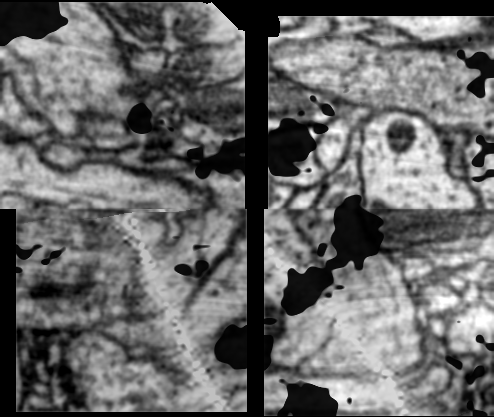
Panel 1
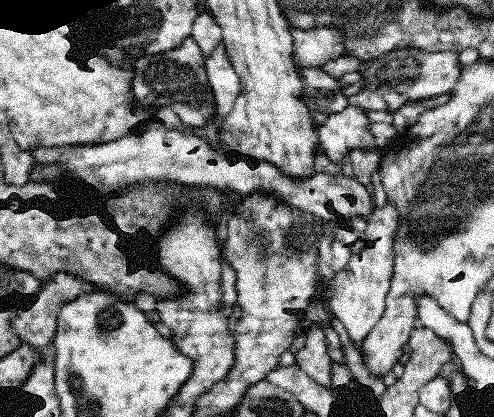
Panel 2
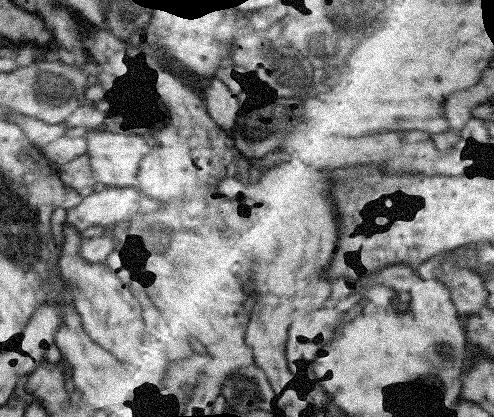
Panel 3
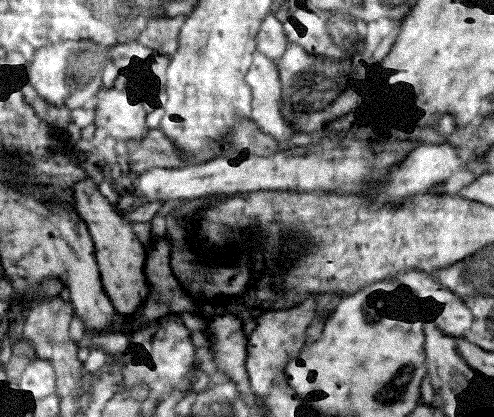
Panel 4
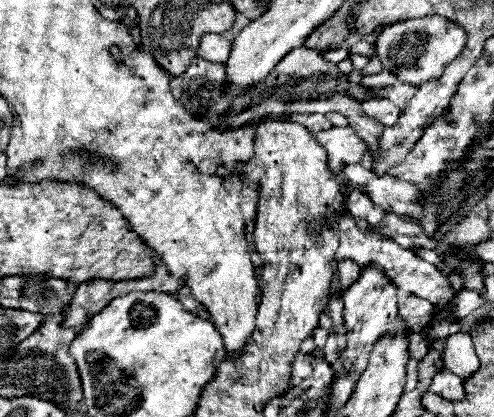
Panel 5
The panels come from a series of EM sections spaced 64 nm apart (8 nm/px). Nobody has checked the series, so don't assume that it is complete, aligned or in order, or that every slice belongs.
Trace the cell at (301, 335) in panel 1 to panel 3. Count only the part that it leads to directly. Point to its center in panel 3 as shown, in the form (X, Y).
(221, 105)

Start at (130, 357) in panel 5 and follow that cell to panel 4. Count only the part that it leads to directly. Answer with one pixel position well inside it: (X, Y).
(366, 366)

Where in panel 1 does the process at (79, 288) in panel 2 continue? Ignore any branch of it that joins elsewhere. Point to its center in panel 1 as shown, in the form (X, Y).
(335, 139)

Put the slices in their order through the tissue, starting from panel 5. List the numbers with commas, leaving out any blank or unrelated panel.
5, 3, 2, 4, 1

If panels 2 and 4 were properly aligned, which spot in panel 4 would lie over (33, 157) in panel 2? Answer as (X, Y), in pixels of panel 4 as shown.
(448, 145)

